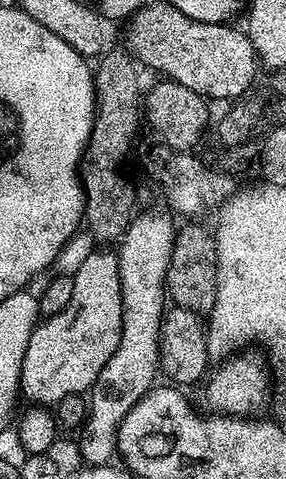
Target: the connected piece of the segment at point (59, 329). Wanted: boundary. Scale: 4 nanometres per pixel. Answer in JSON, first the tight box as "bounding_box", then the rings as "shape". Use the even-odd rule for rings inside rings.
{"bounding_box":[20,252,123,406],"shape":[[[89,252],[81,260],[77,272],[72,273],[73,289],[71,290],[71,302],[61,312],[54,312],[48,318],[42,319],[33,329],[31,338],[27,342],[27,354],[23,358],[23,370],[21,371],[20,395],[25,396],[37,406],[57,406],[61,400],[69,400],[80,392],[88,393],[93,384],[99,378],[103,366],[115,354],[121,337],[123,326],[123,302],[121,301],[121,279],[119,278],[118,253]],[[33,360],[41,360],[41,368],[33,372]]]}

